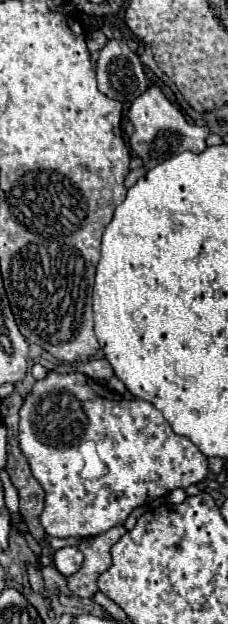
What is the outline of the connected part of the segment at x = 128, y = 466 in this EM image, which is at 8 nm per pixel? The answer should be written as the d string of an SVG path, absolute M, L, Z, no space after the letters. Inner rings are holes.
M49 372L47 378L39 380L27 394L19 416L19 446L29 460L33 476L45 490L45 508L39 520L49 536L99 536L109 528L123 524L135 508L145 506L155 498L167 496L175 488L185 490L191 484L199 484L209 474L207 456L201 454L201 450L189 438L175 434L163 414L151 402L137 398L125 400L121 394L111 392L109 388L97 384L95 380L79 372ZM85 440L93 440L99 446L99 456L107 466L107 474L97 480L81 476L83 456L79 452L79 444Z

